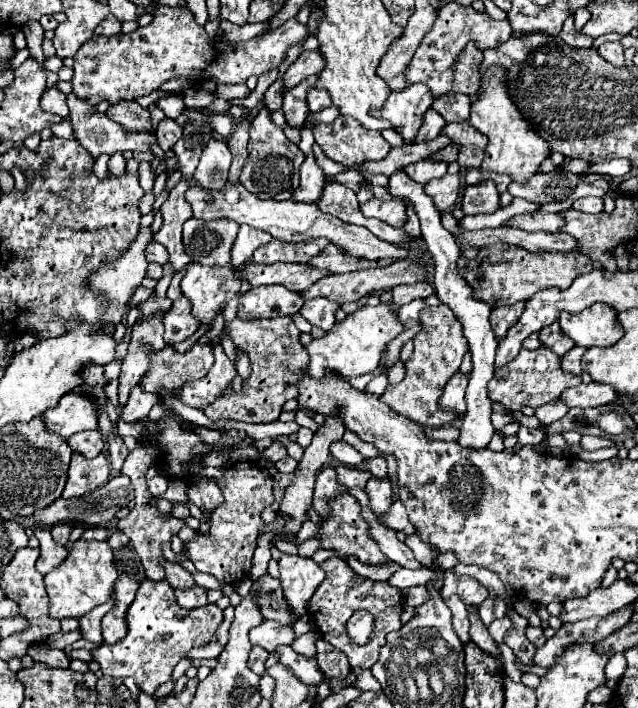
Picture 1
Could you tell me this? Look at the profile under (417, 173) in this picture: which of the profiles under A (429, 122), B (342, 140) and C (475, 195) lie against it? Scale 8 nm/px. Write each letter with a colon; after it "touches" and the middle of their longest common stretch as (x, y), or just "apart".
A: apart
B: apart
C: apart

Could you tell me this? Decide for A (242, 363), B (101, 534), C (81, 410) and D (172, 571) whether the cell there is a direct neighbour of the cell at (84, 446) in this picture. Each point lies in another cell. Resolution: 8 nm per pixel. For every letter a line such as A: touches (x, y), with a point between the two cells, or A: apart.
A: apart
B: apart
C: touches (80, 431)
D: apart

